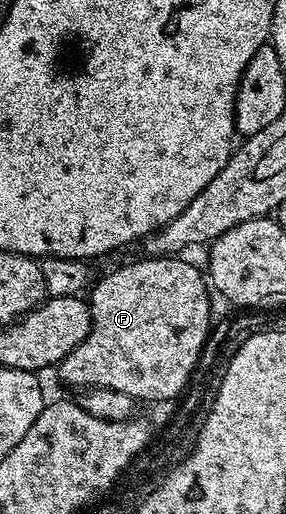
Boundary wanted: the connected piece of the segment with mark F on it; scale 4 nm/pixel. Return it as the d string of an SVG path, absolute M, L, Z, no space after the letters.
M142 256L139 262L130 262L104 275L99 282L97 279L93 283L88 294L88 336L60 363L56 373L70 386L112 388L116 392L128 392L135 400L166 402L169 398L177 399L199 369L202 349L210 334L209 293L203 271L184 264L177 256Z

